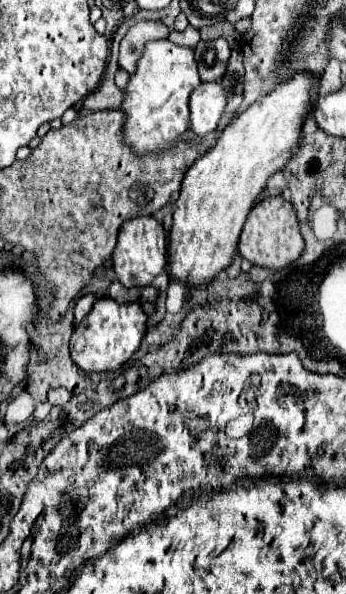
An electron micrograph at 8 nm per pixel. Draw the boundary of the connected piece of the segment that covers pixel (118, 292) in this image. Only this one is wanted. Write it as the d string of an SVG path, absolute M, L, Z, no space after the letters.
M118 280L112 282L112 284L108 286L108 296L114 298L116 302L120 302L120 304L128 304L128 302L136 302L136 300L140 300L140 292L138 292L138 288L124 288Z

